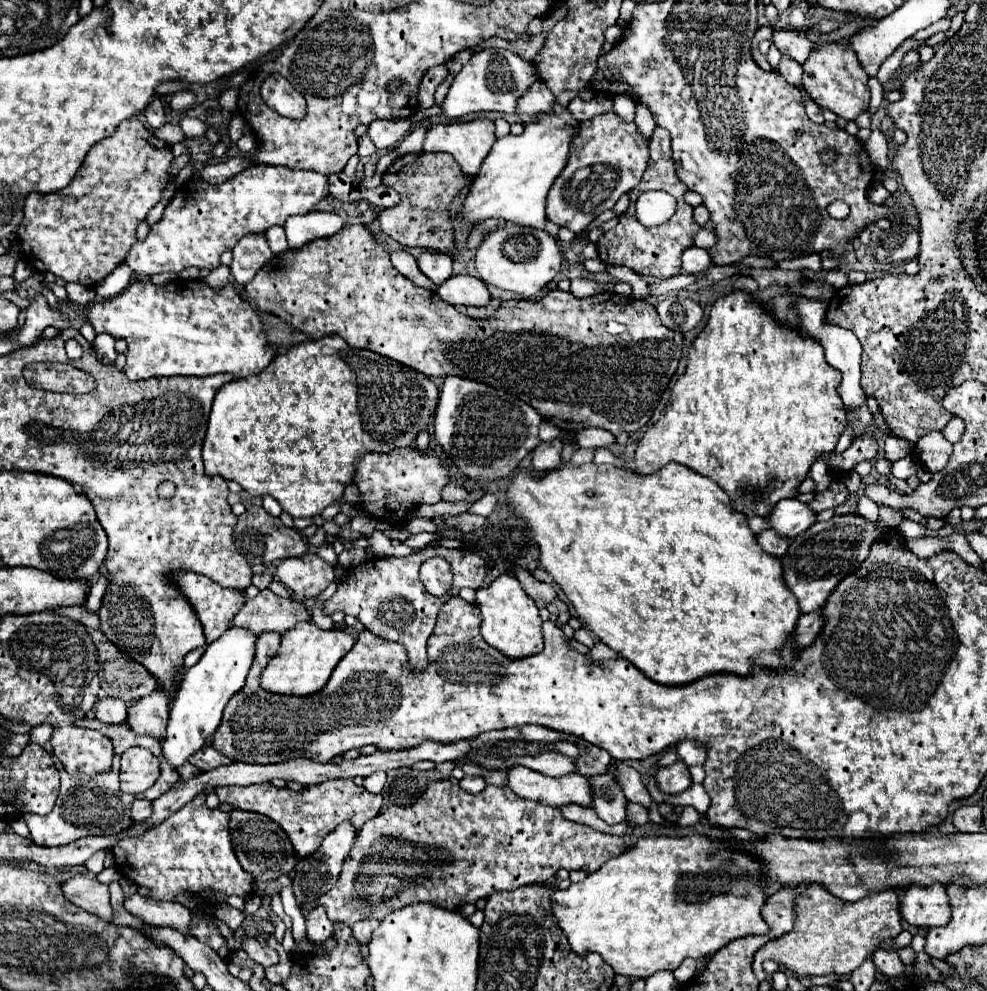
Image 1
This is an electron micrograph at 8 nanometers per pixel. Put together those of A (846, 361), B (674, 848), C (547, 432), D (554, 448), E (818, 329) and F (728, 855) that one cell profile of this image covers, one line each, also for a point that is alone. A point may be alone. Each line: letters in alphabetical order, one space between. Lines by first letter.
A E
B F
C
D

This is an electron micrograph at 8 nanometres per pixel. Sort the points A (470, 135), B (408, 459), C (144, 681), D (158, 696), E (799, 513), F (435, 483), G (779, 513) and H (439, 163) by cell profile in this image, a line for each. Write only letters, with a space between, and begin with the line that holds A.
A
B F
C
D
E G
H

